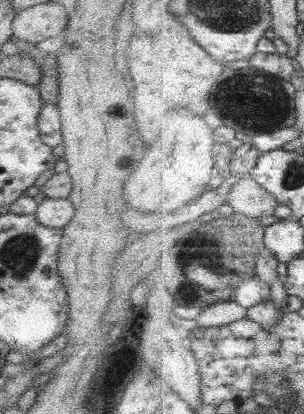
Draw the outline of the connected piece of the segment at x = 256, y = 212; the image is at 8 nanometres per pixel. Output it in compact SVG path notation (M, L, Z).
M251 177L232 187L228 203L236 213L250 219L272 216L278 208L278 200Z

